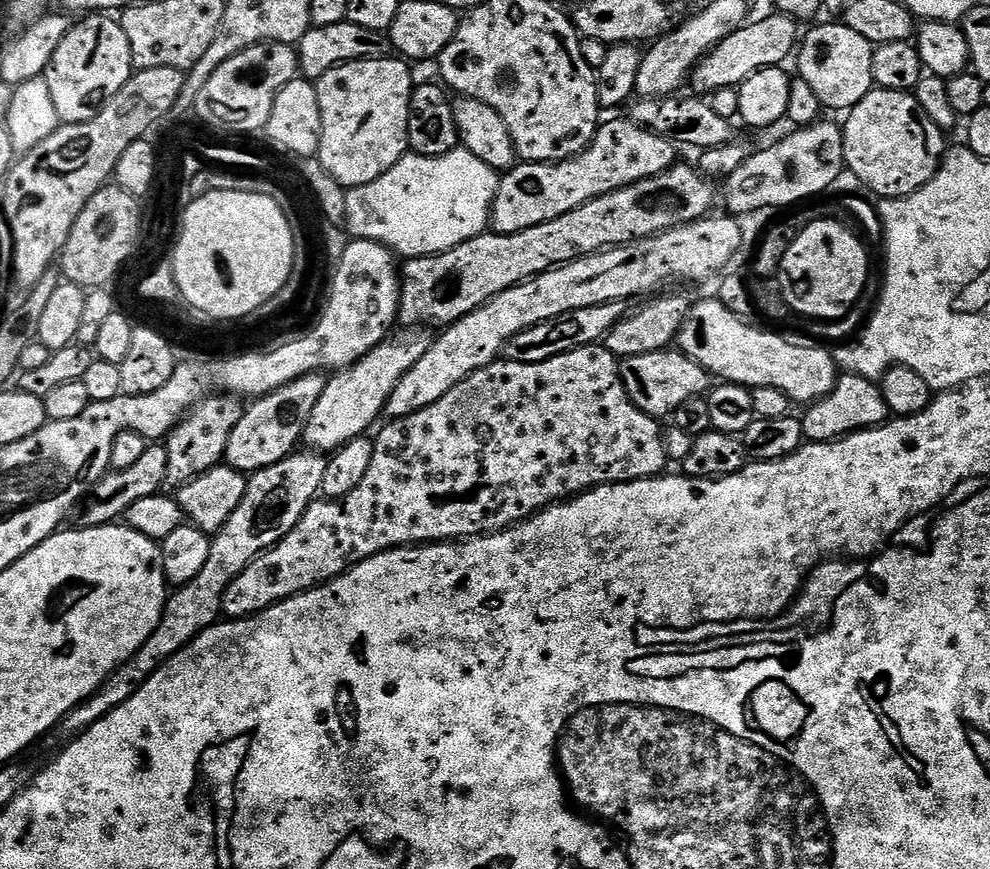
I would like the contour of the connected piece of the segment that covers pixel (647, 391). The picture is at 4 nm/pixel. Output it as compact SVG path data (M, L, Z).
M679 350L638 354L638 358L620 360L620 377L634 406L657 418L671 417L672 412L682 406L682 402L695 396L704 396L710 388L710 373Z

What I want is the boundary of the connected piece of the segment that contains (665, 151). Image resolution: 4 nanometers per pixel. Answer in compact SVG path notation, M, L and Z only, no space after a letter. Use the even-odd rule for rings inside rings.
M631 118L612 120L601 123L596 129L596 137L583 148L577 156L568 160L558 160L550 164L534 164L531 162L517 163L500 176L500 185L492 203L490 228L501 234L514 234L522 230L530 230L542 222L550 222L554 218L562 218L562 214L570 214L578 206L588 200L598 198L602 194L610 194L619 188L630 186L642 178L650 178L654 174L662 174L666 169L677 163L677 145L664 136L659 136L651 128L640 128Z

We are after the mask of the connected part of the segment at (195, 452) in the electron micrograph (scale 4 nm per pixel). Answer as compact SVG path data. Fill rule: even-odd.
M209 394L194 405L192 411L166 437L168 465L163 487L165 493L175 494L196 476L206 474L206 470L221 467L226 442L230 442L230 434L234 434L234 426L238 426L244 410L245 405L231 394Z

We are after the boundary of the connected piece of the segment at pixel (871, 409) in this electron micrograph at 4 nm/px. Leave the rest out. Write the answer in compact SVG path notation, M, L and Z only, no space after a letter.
M851 374L837 375L834 390L830 390L830 394L826 394L816 403L807 405L803 412L804 416L799 417L799 422L804 438L813 444L827 444L867 428L877 428L880 424L888 423L890 419L886 398L882 398L879 383Z

